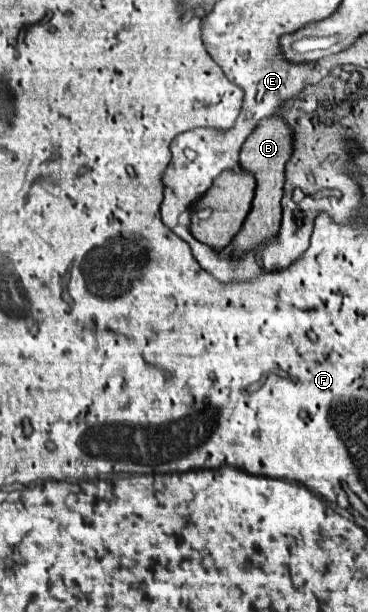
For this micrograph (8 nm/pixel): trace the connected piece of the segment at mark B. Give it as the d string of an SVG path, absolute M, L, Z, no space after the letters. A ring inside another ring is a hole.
M280 117L264 119L256 131L246 139L240 151L240 167L256 179L256 193L252 201L252 209L232 241L232 255L242 257L244 253L256 249L262 243L270 243L278 237L278 229L282 223L282 185L284 185L284 163L292 155L292 135L286 123Z

